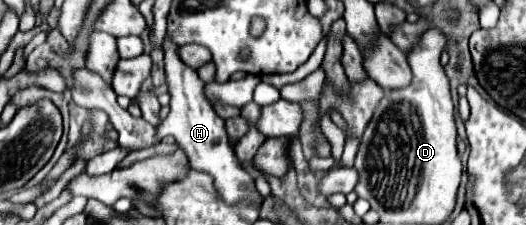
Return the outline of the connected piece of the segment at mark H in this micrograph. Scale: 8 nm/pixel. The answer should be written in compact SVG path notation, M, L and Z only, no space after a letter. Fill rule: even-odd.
M165 34L163 52L165 52L165 76L167 76L167 86L169 86L169 94L171 94L171 112L157 128L157 136L165 138L167 134L171 134L177 140L177 144L183 148L183 152L187 154L189 164L195 170L207 172L215 178L215 188L217 188L219 196L223 198L223 202L233 206L241 198L247 198L261 206L263 198L255 190L253 178L241 168L241 164L235 158L233 148L229 148L231 144L229 144L229 136L225 132L225 120L215 114L213 106L209 104L209 100L205 96L203 80L197 76L197 70L189 68L179 58L177 48L179 46L173 44L173 40L169 40L169 34Z

